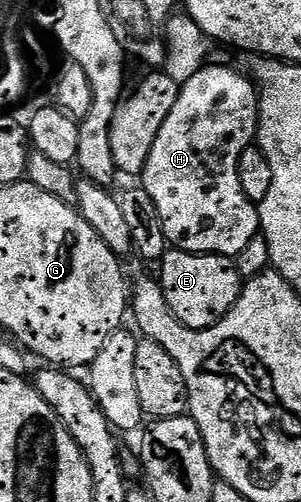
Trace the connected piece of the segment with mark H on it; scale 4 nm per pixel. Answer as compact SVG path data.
M207 63L192 79L181 82L176 107L164 119L164 127L160 127L156 143L152 143L152 155L148 155L148 163L141 171L141 188L152 195L156 211L160 211L167 242L185 253L214 253L234 259L253 243L254 236L259 236L258 205L244 195L238 174L240 155L255 144L258 136L260 93L255 82L247 74L246 77L226 65Z

